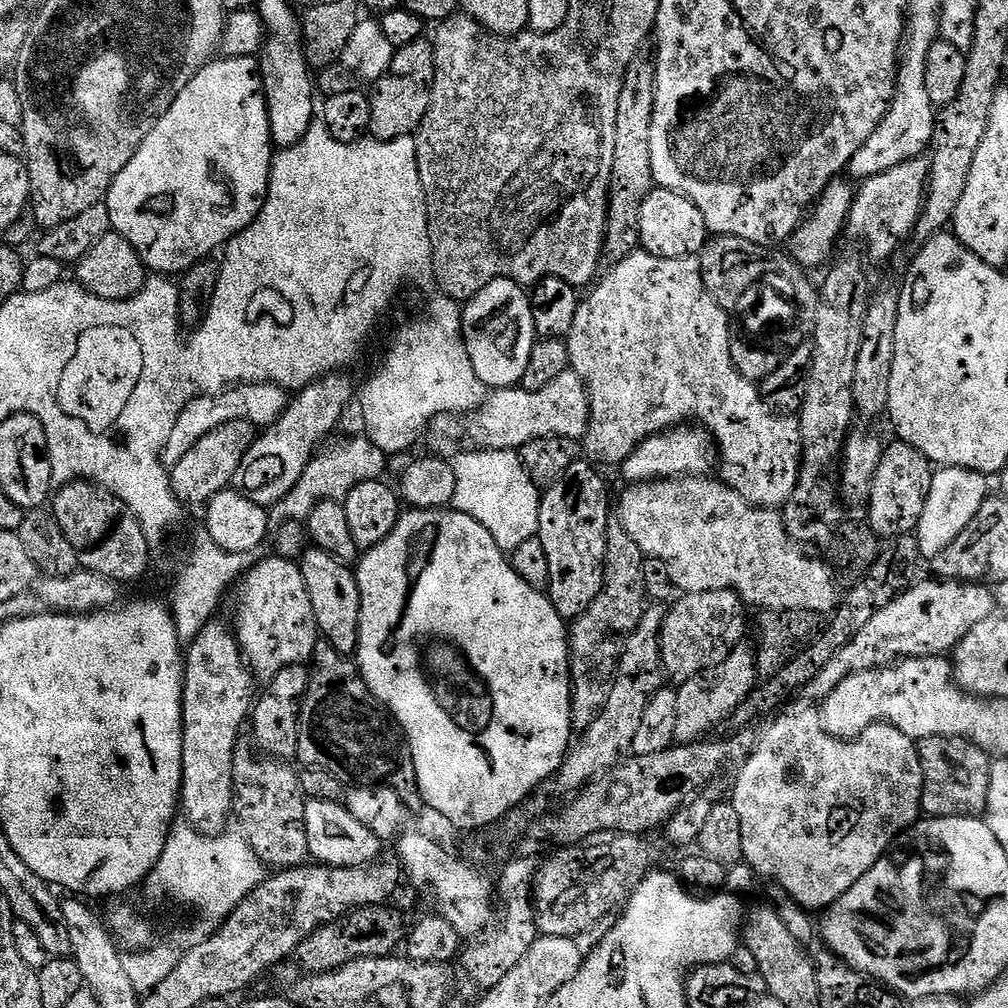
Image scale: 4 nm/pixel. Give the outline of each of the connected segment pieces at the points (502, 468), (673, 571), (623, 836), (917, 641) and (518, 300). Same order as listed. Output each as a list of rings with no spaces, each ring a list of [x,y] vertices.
[[[515,449],[494,450],[467,450],[457,460],[451,461],[456,479],[456,489],[451,507],[458,512],[466,513],[470,518],[477,520],[498,542],[500,549],[511,552],[528,540],[533,540],[540,531],[540,498],[539,487],[529,477],[524,464],[520,460],[519,453]]]
[[[708,474],[673,476],[670,480],[632,484],[620,496],[618,522],[638,542],[645,557],[666,562],[671,583],[680,587],[681,593],[729,588],[740,595],[745,605],[753,604],[756,608],[773,608],[776,612],[835,612],[842,592],[836,589],[837,577],[833,569],[820,560],[811,560],[803,552],[805,549],[788,535],[779,511],[755,507],[723,479],[712,478]]]
[[[599,832],[580,844],[561,847],[545,864],[541,863],[534,885],[539,935],[580,938],[603,916],[627,904],[632,891],[655,865],[652,863],[656,860],[656,852],[644,840],[647,839],[643,835],[631,832]]]
[[[939,579],[924,580],[921,584],[913,583],[905,588],[899,596],[895,596],[890,602],[890,606],[878,610],[878,614],[874,614],[874,618],[870,618],[870,622],[866,622],[866,626],[862,626],[862,630],[858,630],[858,634],[854,634],[854,638],[850,638],[850,642],[846,646],[842,646],[842,650],[838,650],[838,654],[834,654],[834,659],[818,673],[814,682],[810,682],[804,687],[803,695],[809,701],[823,702],[831,692],[838,690],[838,686],[843,680],[850,678],[850,674],[855,672],[865,672],[871,668],[884,668],[888,664],[895,664],[896,661],[910,656],[937,656],[951,653],[964,638],[972,636],[976,632],[976,627],[980,622],[997,611],[995,609],[996,600],[992,597],[991,590],[988,589],[991,587],[980,582]]]
[[[495,280],[482,286],[478,294],[474,294],[466,301],[462,308],[462,319],[466,350],[470,354],[470,362],[474,362],[474,374],[478,374],[485,389],[517,387],[523,381],[526,366],[530,363],[530,350],[536,345],[538,339],[534,330],[529,293],[515,280]]]

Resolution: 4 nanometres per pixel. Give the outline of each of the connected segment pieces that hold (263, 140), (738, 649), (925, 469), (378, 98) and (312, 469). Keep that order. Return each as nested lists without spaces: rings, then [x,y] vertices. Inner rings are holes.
[[[230,56],[227,58],[213,59],[203,70],[197,74],[174,98],[174,106],[166,110],[166,114],[146,134],[142,146],[126,162],[122,174],[114,178],[106,197],[106,203],[109,208],[111,231],[116,232],[119,236],[124,236],[128,242],[134,246],[134,250],[142,258],[145,268],[156,274],[183,274],[187,272],[190,266],[194,266],[198,261],[211,257],[212,252],[223,249],[229,240],[235,240],[236,235],[246,226],[250,226],[258,218],[262,210],[264,200],[268,196],[268,183],[272,177],[272,158],[274,155],[274,145],[272,135],[270,134],[270,122],[268,121],[268,104],[264,101],[264,77],[260,75],[260,60],[256,56]]]
[[[739,644],[727,656],[718,668],[715,669],[714,675],[716,680],[707,689],[702,688],[695,694],[695,685],[691,683],[681,684],[677,689],[676,697],[677,703],[677,717],[675,719],[675,734],[673,739],[679,743],[691,743],[697,741],[706,730],[716,725],[718,722],[723,723],[729,713],[733,711],[745,698],[752,692],[758,680],[758,673],[756,671],[756,660],[753,649],[746,647],[746,644]]]
[[[901,440],[887,443],[867,503],[868,523],[883,539],[895,539],[897,536],[911,535],[921,520],[926,498],[932,485],[934,466],[921,451]]]
[[[421,38],[410,42],[396,50],[396,56],[390,62],[386,74],[375,81],[373,92],[370,92],[371,104],[369,106],[369,122],[367,131],[377,140],[393,140],[415,133],[420,127],[422,118],[430,106],[430,94],[432,93],[432,79],[436,73],[436,50],[433,41],[428,38]]]
[[[359,436],[323,452],[317,453],[308,461],[307,468],[295,484],[294,490],[288,492],[279,503],[271,507],[269,511],[271,527],[280,528],[287,523],[307,521],[310,510],[318,502],[343,501],[355,485],[381,479],[388,470],[388,456],[365,436]]]

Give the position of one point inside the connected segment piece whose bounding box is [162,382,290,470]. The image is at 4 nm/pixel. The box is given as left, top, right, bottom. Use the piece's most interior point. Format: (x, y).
(261, 404)

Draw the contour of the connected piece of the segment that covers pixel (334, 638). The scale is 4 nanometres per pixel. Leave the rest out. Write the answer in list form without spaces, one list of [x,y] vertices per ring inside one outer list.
[[[315,546],[309,547],[299,557],[298,563],[302,578],[306,578],[306,590],[310,594],[310,606],[314,606],[319,635],[334,646],[334,650],[355,653],[360,633],[360,591],[355,571]]]

